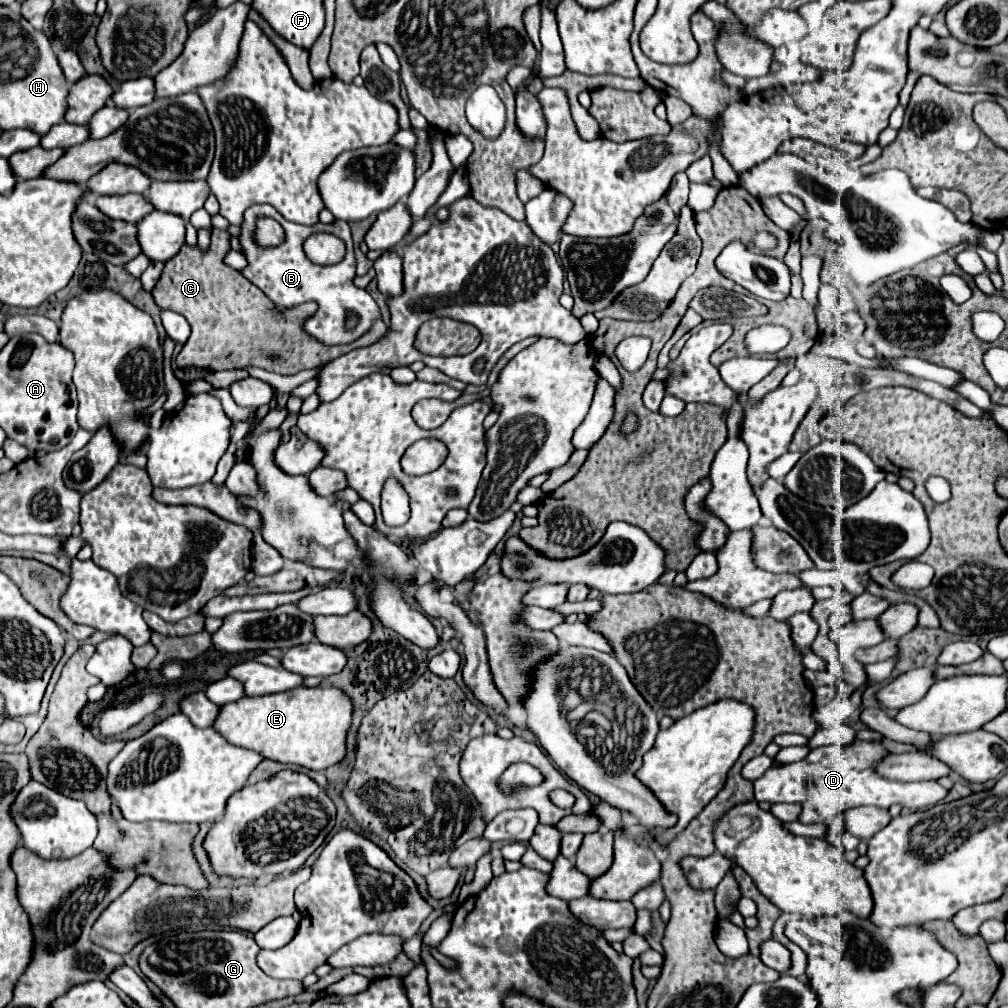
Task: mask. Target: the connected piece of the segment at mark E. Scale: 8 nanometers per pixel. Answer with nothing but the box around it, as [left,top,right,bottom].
[216,686,352,770]

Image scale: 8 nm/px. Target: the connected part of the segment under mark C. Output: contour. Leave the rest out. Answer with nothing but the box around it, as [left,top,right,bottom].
[152,230,386,374]

